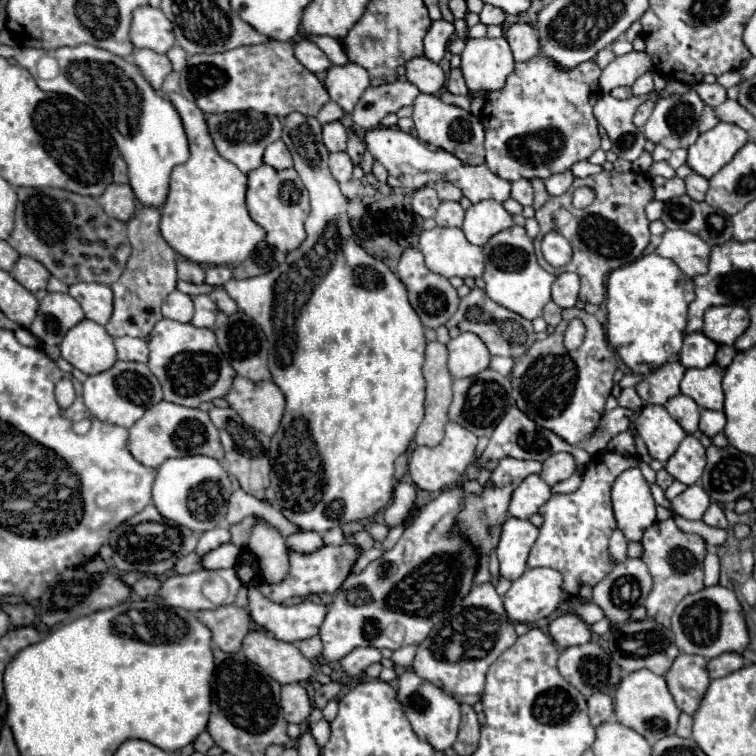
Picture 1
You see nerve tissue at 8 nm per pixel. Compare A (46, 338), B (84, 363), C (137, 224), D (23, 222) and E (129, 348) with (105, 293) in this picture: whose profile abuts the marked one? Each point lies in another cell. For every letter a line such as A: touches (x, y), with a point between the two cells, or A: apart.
A: touches (78, 303)
B: touches (95, 321)
C: touches (113, 306)
D: touches (91, 282)
E: apart

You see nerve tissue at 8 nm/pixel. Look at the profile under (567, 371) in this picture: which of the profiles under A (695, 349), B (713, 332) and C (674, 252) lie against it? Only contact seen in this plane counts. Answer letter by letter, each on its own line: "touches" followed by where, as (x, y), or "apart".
A: apart
B: apart
C: apart

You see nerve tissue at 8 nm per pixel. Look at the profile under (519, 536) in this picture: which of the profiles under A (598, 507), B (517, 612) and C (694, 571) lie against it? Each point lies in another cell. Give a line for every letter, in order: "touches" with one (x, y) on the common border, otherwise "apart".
A: touches (531, 547)
B: touches (520, 575)
C: apart

